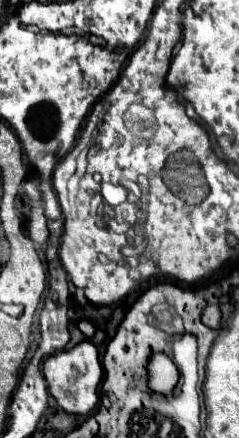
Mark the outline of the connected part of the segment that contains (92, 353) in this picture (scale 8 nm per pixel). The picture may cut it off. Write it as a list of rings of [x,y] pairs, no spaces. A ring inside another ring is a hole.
[[[82,341],[74,349],[60,351],[58,355],[52,355],[50,359],[46,359],[44,361],[44,375],[46,375],[46,381],[48,381],[50,395],[58,401],[58,405],[66,413],[90,415],[90,413],[96,411],[98,401],[100,401],[98,385],[100,385],[100,379],[102,379],[102,367],[100,367],[100,361],[98,361],[98,349],[90,341]],[[56,361],[64,361],[64,367],[58,367]]]

